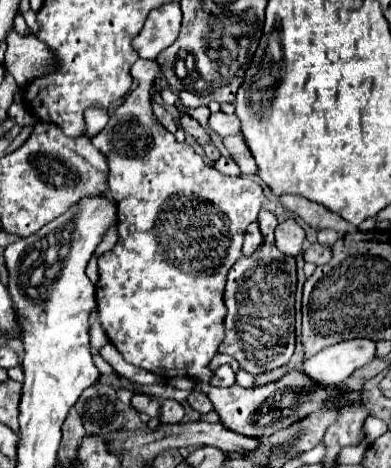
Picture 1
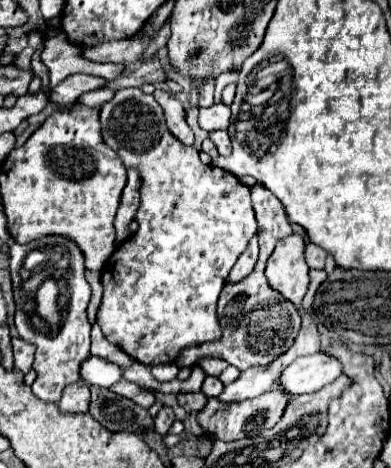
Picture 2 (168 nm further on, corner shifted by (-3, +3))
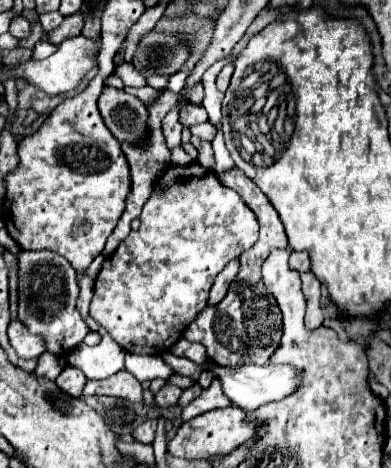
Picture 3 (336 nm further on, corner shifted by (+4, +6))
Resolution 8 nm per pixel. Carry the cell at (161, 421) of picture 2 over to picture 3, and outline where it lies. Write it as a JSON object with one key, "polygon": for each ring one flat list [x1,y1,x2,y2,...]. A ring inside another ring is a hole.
{"polygon":[[148,419,148,421,144,421,142,425,136,427,134,437,140,443,152,443,154,441,154,433,156,433,156,419]]}

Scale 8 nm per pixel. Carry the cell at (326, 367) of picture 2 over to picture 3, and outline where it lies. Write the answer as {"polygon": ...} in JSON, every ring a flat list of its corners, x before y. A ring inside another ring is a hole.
{"polygon":[[266,363,266,365,242,365,240,369,224,369,220,365,212,365,210,371,222,379,224,385,224,393,230,397,230,401,246,411,254,411,260,405,272,403,272,401,280,401,288,395,292,395,294,391,300,389,302,377,300,371,290,367,288,363]]}

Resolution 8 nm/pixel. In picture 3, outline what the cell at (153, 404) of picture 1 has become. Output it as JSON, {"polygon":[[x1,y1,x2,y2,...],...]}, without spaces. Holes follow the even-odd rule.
{"polygon":[[122,369,120,373,108,377,108,379,86,381,84,395,112,395,112,397,140,403,142,401,142,387,134,375,130,375,126,369]]}

